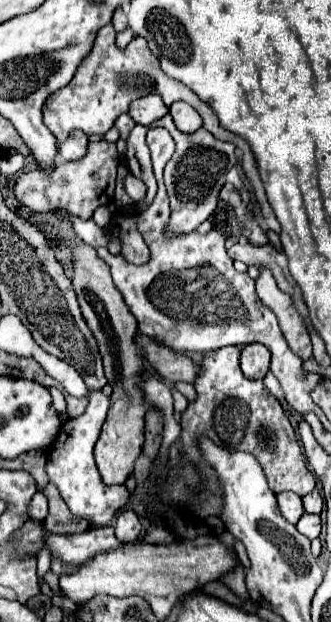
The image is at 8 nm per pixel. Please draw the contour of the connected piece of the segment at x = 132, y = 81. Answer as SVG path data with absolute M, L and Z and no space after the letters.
M106 24L98 30L98 36L94 40L94 46L90 50L90 54L80 62L74 78L68 82L68 86L60 88L58 94L52 94L44 106L42 106L42 118L44 118L44 124L48 126L48 130L58 138L58 142L64 142L68 138L68 134L72 130L82 130L84 134L106 134L112 126L114 126L114 120L128 112L132 100L140 98L140 96L148 96L150 92L158 92L160 96L166 98L166 104L170 106L172 102L186 102L190 104L204 120L204 128L214 134L214 138L218 140L224 140L224 142L232 142L236 148L240 148L242 152L242 168L244 168L244 174L246 178L250 180L252 188L254 188L254 198L260 206L260 212L268 224L270 230L278 232L280 230L280 224L276 222L276 216L272 214L272 208L268 208L268 200L266 200L266 194L264 194L264 186L260 184L260 176L258 176L258 170L256 170L256 160L252 158L252 152L248 150L248 144L244 142L244 138L224 130L220 124L218 124L218 118L216 114L212 112L212 108L204 102L200 102L200 98L196 98L196 94L192 94L184 84L168 78L162 70L160 70L160 64L158 64L158 58L152 56L152 52L148 50L148 44L144 42L144 38L136 36L132 38L132 42L126 46L126 48L118 48L116 42L116 30L112 28L112 24Z

